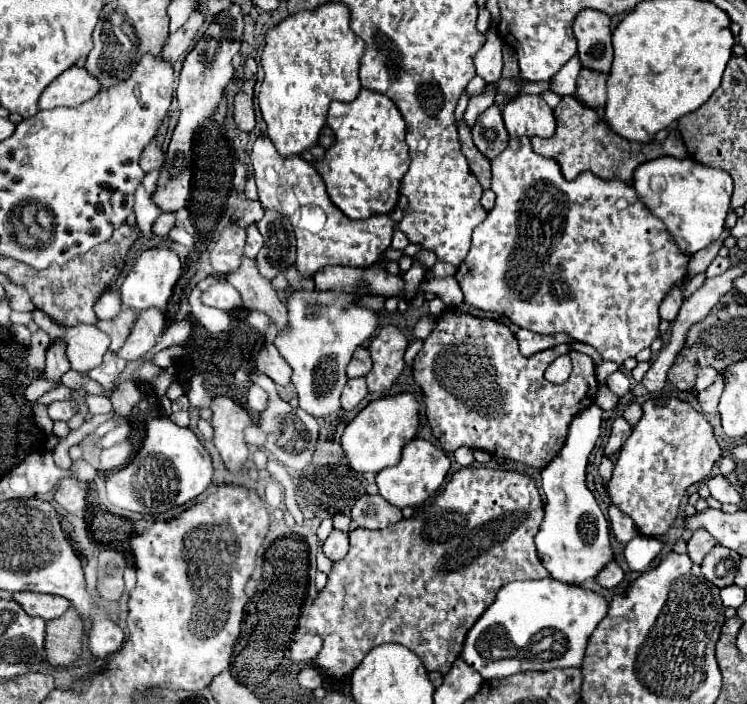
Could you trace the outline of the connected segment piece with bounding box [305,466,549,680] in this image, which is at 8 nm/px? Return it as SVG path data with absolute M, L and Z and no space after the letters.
M467 466L457 470L435 498L415 508L411 518L403 518L385 530L355 528L349 532L349 554L333 564L327 576L327 586L313 600L307 616L305 630L323 638L323 648L315 656L315 666L333 678L343 680L359 666L369 650L391 642L415 652L429 672L439 670L445 676L459 658L469 628L493 604L501 586L515 580L549 576L533 542L541 522L543 500L529 474Z

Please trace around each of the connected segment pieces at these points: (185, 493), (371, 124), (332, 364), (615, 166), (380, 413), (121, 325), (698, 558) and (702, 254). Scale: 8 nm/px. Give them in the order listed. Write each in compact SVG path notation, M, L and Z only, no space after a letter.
M169 416L147 422L145 442L137 456L121 470L107 476L107 498L117 508L141 514L167 512L203 494L213 480L213 462L209 450L199 442L191 428L179 428Z
M361 90L353 102L331 102L327 124L335 132L335 144L313 166L323 176L335 206L349 218L389 214L399 200L399 182L409 168L405 144L405 120L397 106L383 94Z
M293 292L287 300L289 330L275 338L279 354L293 368L291 382L299 396L299 406L315 416L323 418L337 412L341 390L347 382L345 366L349 364L357 346L369 340L377 326L377 314L363 306L353 306L355 296L339 292Z
M567 96L555 108L557 132L551 138L533 138L533 150L541 156L555 158L567 180L575 180L581 172L593 172L603 180L623 180L633 178L633 142L615 134L593 108L587 108L575 96Z
M397 394L397 396L387 396L387 398L379 398L379 400L373 400L369 402L345 428L343 432L343 438L341 438L341 446L343 446L343 452L349 460L349 466L355 470L355 472L381 472L383 468L387 466L395 466L401 458L401 448L415 436L417 432L417 426L419 426L419 404L417 400L411 396L411 394Z
M121 310L121 314L117 318L97 324L99 330L109 334L111 352L117 352L123 346L123 342L127 340L127 334L131 334L131 324L135 324L135 318L137 318L137 314L133 310Z
M697 530L691 540L687 542L687 550L689 550L689 558L693 564L701 564L703 558L707 556L707 552L715 546L715 538L711 538L711 534L707 530Z
M725 228L725 234L723 234L719 240L715 240L711 246L707 246L705 250L699 250L697 254L693 254L693 256L689 258L689 264L687 264L687 278L695 276L695 274L703 274L703 272L707 270L707 266L715 260L717 252L719 252L719 248L723 246L723 240L725 240L727 236L729 236L729 228Z

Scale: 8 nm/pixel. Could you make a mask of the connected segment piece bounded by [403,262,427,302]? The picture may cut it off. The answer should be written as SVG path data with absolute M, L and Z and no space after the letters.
M413 262L413 266L403 274L403 280L405 280L405 294L403 294L403 298L407 302L411 298L415 298L415 290L417 290L419 282L425 278L425 274L427 274L427 268L421 262Z

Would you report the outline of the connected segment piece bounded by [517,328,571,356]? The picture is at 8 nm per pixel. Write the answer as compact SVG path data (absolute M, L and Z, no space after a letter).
M519 330L517 332L517 340L519 340L519 350L523 356L531 356L535 352L541 352L541 350L547 350L547 348L553 348L557 344L569 344L571 338L567 338L567 334L535 334L531 330Z

